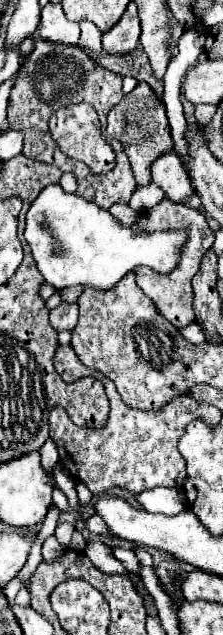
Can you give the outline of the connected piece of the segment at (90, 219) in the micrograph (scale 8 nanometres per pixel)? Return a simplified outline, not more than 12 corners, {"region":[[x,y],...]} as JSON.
{"region":[[60,185],[24,237],[44,283],[110,291],[180,263],[184,229],[134,231]]}

